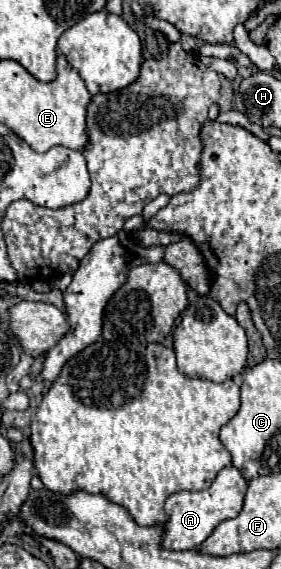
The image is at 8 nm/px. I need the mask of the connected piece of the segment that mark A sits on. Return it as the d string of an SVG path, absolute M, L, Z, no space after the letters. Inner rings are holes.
M226 466L220 470L216 480L210 488L200 492L176 492L166 500L166 514L170 520L164 524L164 540L162 546L168 550L194 550L198 548L220 522L236 518L244 506L244 496L248 490L248 480L242 476L242 472L234 466Z

